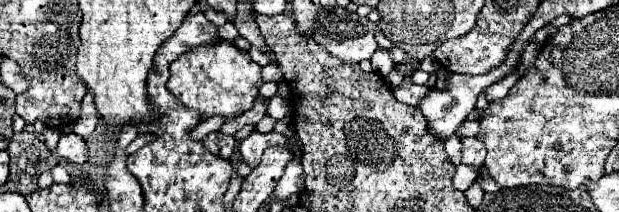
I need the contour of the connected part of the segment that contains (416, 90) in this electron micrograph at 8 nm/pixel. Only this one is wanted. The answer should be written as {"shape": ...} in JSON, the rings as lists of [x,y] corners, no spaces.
{"shape":[[[406,77],[396,89],[392,89],[392,95],[400,101],[400,103],[406,103],[406,105],[418,105],[420,99],[428,93],[430,89],[424,87],[424,85],[414,85],[410,77]]]}

